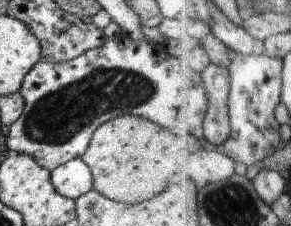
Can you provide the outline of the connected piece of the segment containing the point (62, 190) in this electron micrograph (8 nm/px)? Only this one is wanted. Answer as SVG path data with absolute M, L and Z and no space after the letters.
M73 158L50 171L55 190L64 197L75 200L94 188L94 180L89 166L82 158Z

